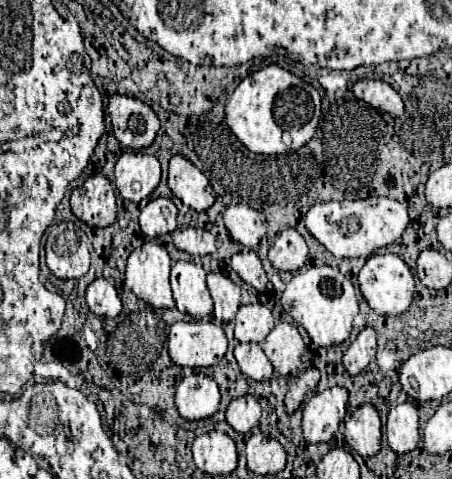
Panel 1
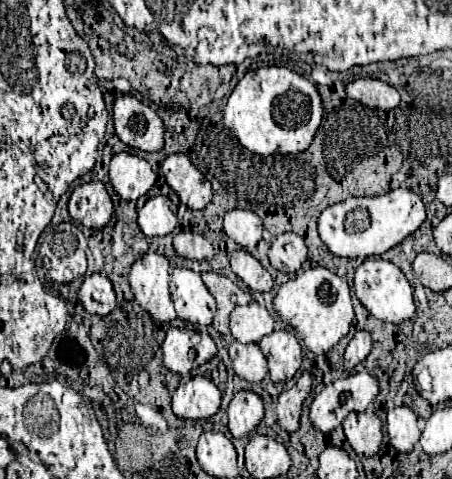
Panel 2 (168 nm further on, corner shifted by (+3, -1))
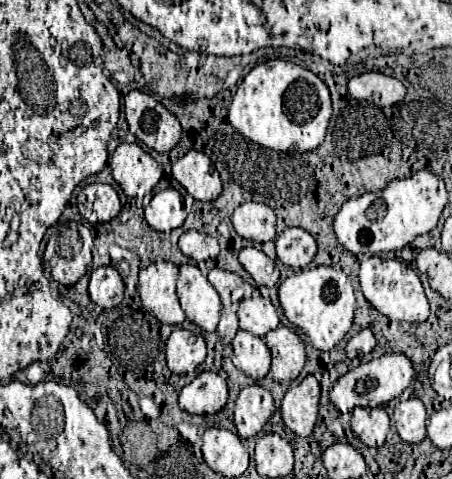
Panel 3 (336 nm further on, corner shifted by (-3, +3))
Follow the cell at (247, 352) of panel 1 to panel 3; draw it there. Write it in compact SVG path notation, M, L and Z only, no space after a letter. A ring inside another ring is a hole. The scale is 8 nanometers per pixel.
M238 330L238 334L232 340L232 362L238 370L252 376L254 380L260 380L270 370L270 350L264 342L264 338L258 338L250 332Z

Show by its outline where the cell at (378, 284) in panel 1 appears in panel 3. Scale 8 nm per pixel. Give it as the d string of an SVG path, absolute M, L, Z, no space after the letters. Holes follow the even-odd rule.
M370 256L362 260L360 264L360 288L366 296L366 300L384 316L396 322L410 322L410 324L420 324L428 318L430 306L424 296L422 282L418 274L400 260L390 260L390 258L380 258L380 256Z

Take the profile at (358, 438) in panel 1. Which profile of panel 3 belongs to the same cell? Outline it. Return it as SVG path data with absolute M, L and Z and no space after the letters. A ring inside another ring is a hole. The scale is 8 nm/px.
M382 406L376 408L356 408L352 412L352 432L368 448L378 448L386 440L390 418Z

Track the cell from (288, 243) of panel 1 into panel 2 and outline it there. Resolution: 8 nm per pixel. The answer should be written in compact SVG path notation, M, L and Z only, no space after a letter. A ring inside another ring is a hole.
M286 232L280 234L268 252L270 264L286 274L294 274L296 270L300 270L300 266L306 260L306 244L304 238L294 234L294 232Z

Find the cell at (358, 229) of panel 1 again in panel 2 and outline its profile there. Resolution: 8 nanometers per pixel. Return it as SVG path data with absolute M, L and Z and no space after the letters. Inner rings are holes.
M390 190L372 198L348 198L328 206L318 220L318 232L326 248L342 258L368 258L384 254L414 234L426 220L426 206L414 190Z

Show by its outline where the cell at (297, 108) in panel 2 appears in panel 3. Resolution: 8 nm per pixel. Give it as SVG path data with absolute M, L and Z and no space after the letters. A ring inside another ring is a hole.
M280 58L252 68L236 90L228 110L228 120L240 134L278 152L316 150L324 140L330 116L328 86L310 70Z

